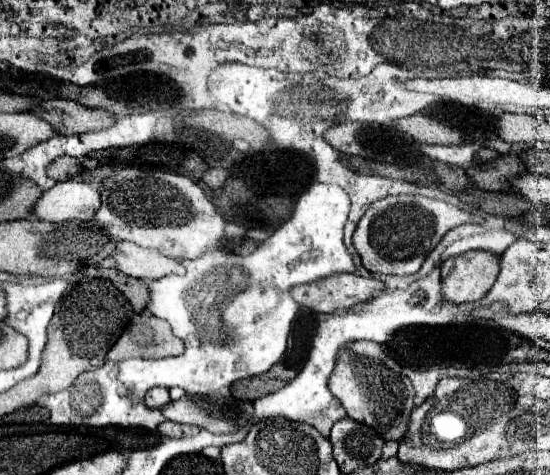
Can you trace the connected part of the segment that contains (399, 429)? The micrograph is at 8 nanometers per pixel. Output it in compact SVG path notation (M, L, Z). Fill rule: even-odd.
M354 341L350 347L342 349L342 355L338 355L336 367L328 379L328 387L344 405L348 417L376 429L376 433L386 441L402 441L406 437L410 411L414 409L414 389L410 379L402 375L402 367L388 357L378 343Z

